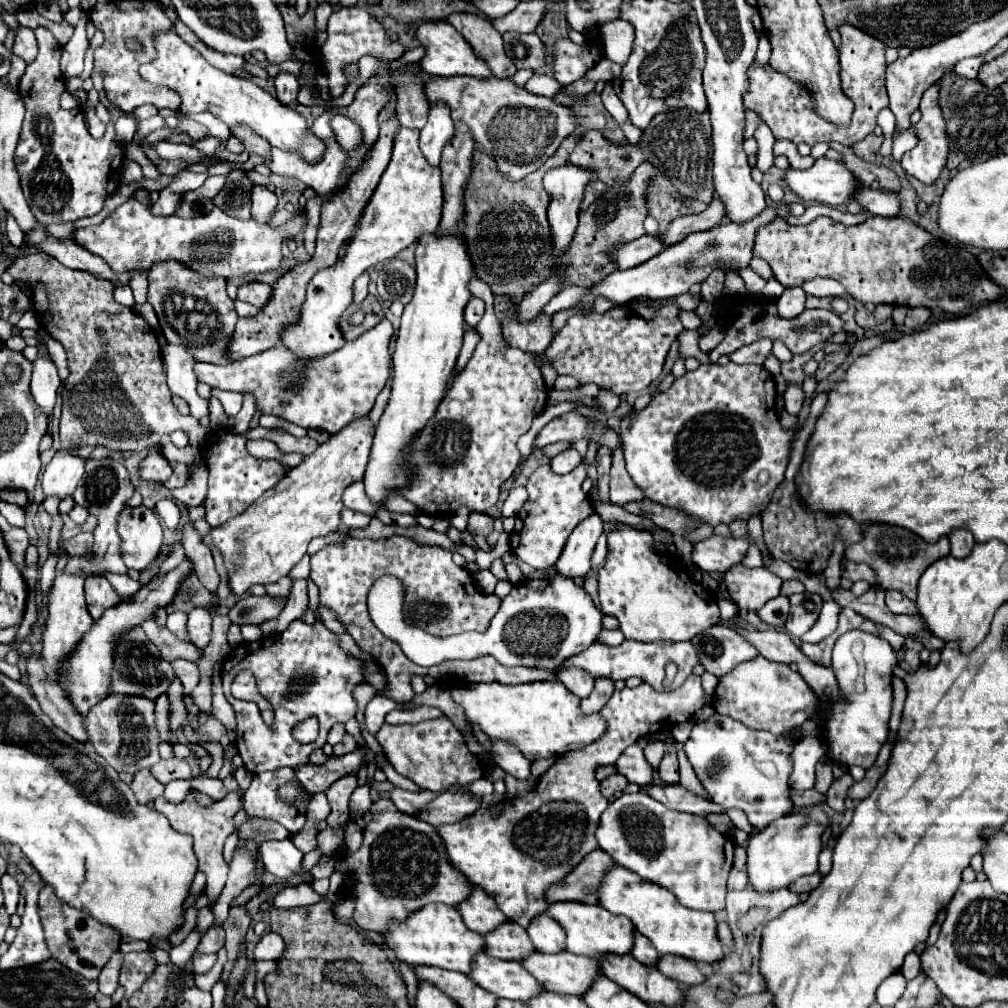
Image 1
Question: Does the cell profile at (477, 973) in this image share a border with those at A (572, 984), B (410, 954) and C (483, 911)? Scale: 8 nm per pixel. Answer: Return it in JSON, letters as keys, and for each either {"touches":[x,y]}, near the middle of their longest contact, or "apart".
{"A":{"touches":[531,974]},"B":{"touches":[471,961]},"C":"apart"}

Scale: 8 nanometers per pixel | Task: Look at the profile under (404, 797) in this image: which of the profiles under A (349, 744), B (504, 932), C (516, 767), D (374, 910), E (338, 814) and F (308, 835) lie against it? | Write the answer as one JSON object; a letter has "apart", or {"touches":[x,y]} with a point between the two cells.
{"A":"apart","B":"apart","C":"apart","D":{"touches":[397,807]},"E":"apart","F":"apart"}

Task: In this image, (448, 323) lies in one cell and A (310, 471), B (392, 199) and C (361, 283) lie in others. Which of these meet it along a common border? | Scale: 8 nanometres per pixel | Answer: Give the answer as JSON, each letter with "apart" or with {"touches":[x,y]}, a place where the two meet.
{"A":{"touches":[369,453]},"B":{"touches":[423,233]},"C":"apart"}

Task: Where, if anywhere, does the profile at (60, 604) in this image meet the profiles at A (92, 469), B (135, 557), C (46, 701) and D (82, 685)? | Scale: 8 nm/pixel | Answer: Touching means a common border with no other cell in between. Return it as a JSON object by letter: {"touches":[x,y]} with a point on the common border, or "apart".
{"A":{"touches":[76,570]},"B":"apart","C":{"touches":[46,666]},"D":{"touches":[71,648]}}

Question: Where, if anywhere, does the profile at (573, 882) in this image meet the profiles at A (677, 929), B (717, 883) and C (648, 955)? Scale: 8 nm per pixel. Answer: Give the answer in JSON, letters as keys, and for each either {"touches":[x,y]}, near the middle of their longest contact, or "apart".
{"A":{"touches":[599,883]},"B":{"touches":[608,854]},"C":"apart"}

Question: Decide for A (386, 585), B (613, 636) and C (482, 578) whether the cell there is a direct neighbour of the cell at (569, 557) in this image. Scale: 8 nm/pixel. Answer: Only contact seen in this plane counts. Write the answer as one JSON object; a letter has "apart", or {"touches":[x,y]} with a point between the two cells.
{"A":{"touches":[565,576]},"B":"apart","C":"apart"}

